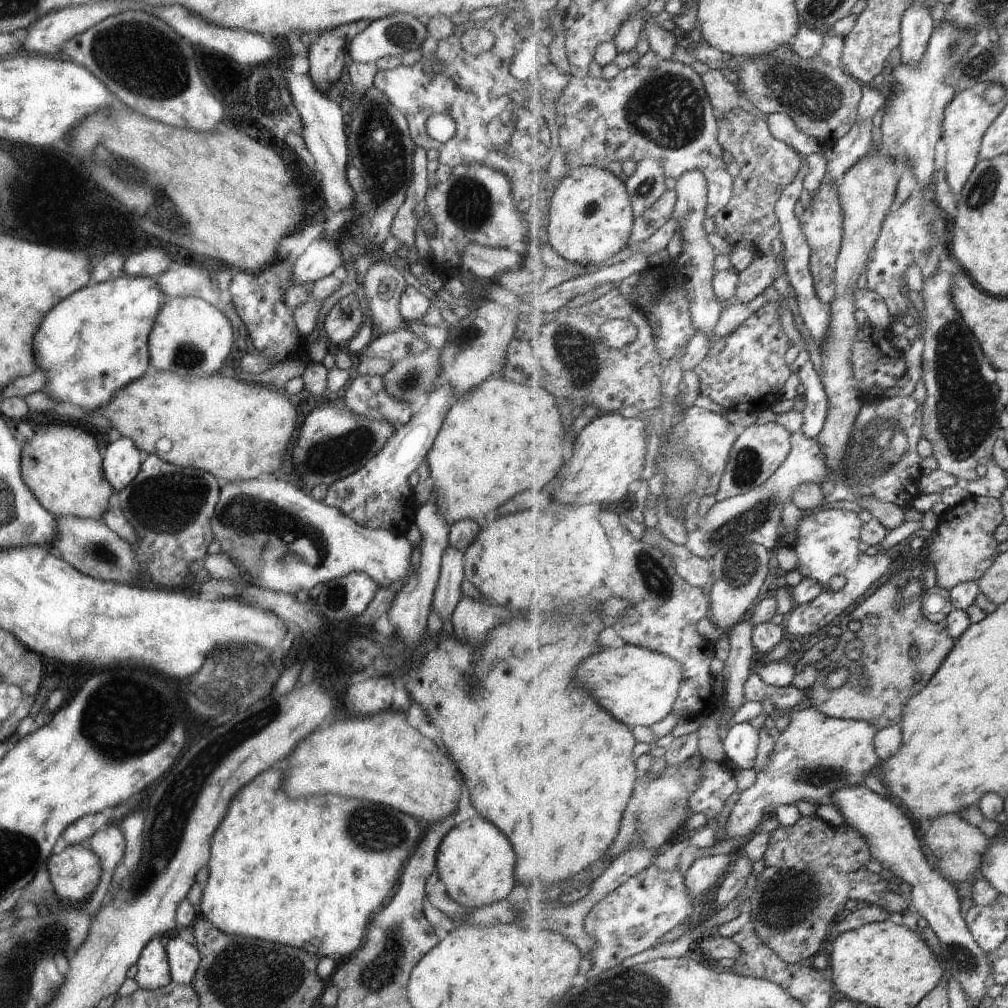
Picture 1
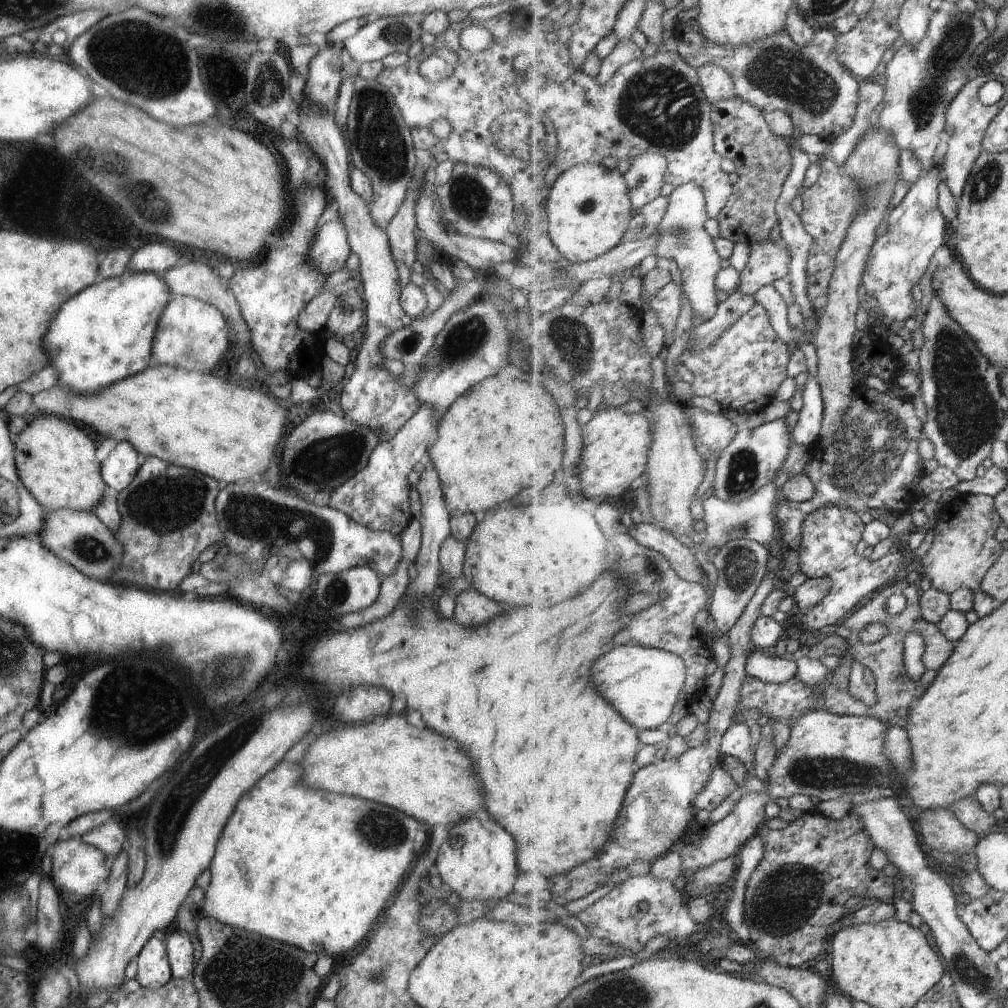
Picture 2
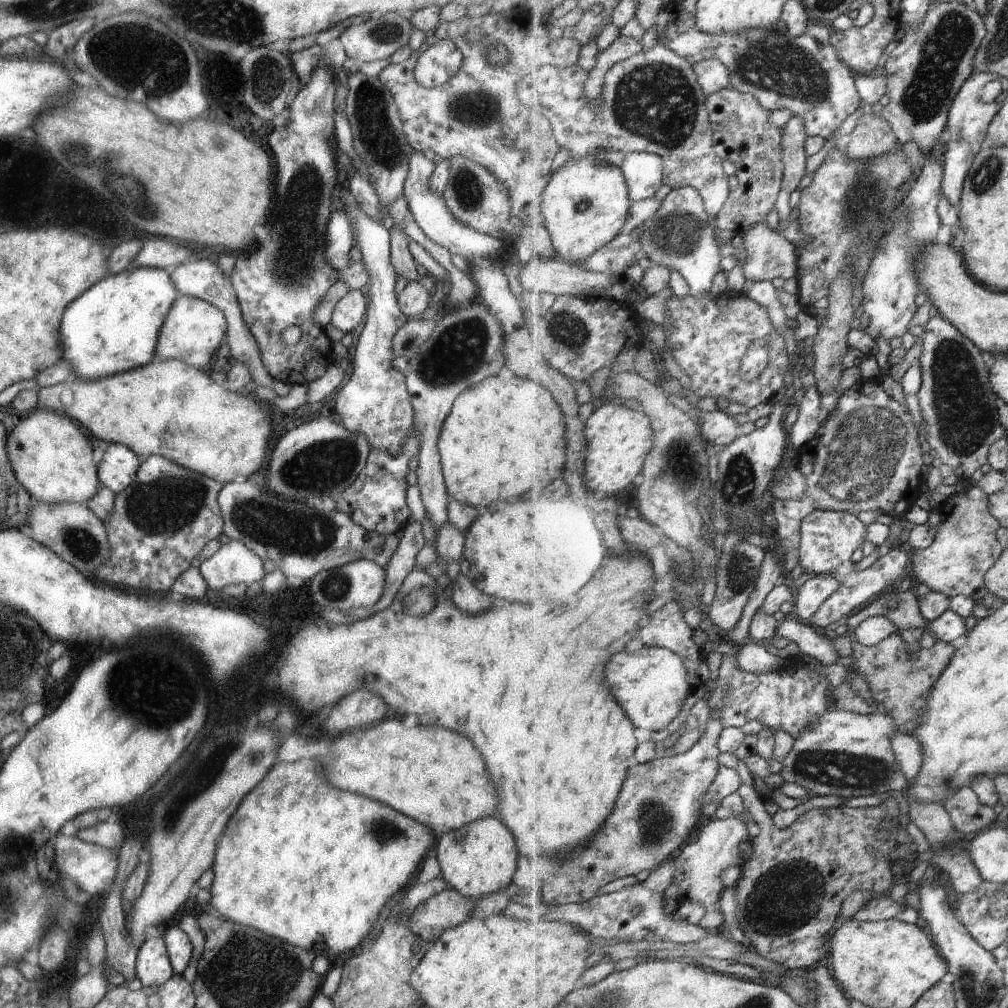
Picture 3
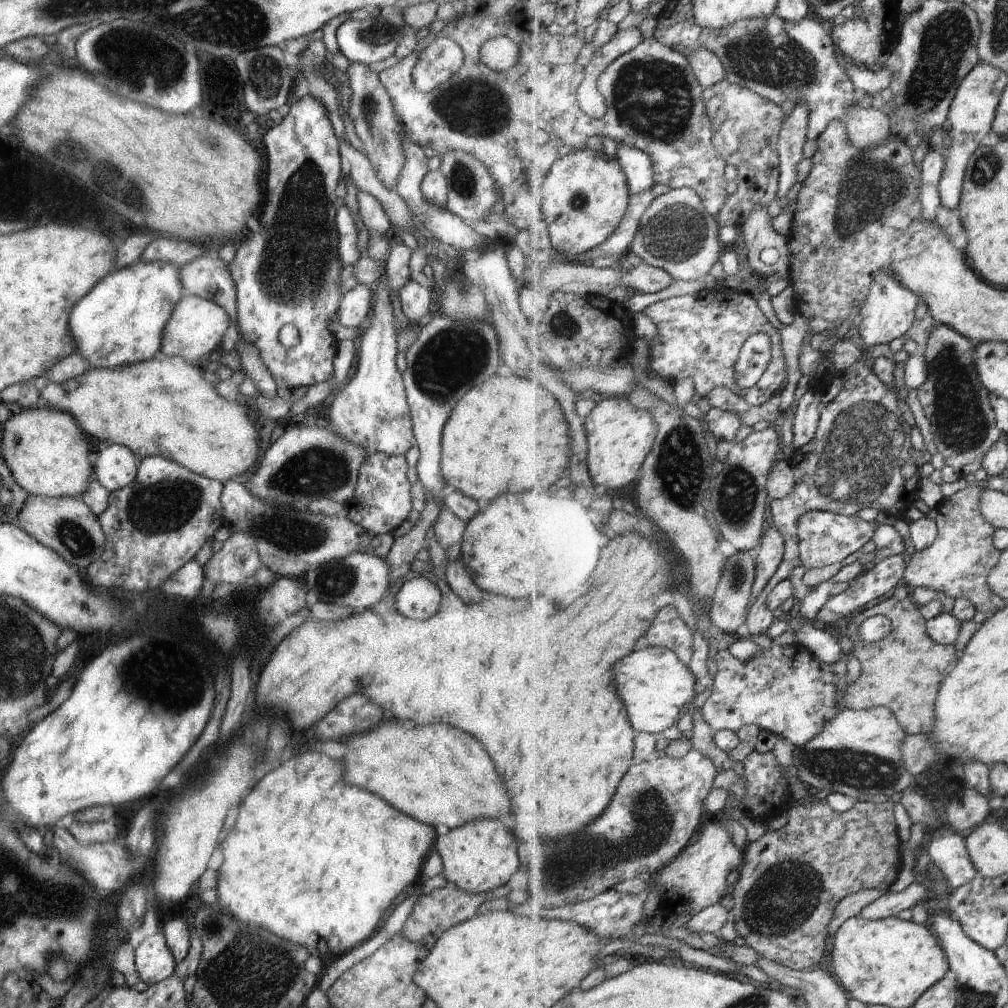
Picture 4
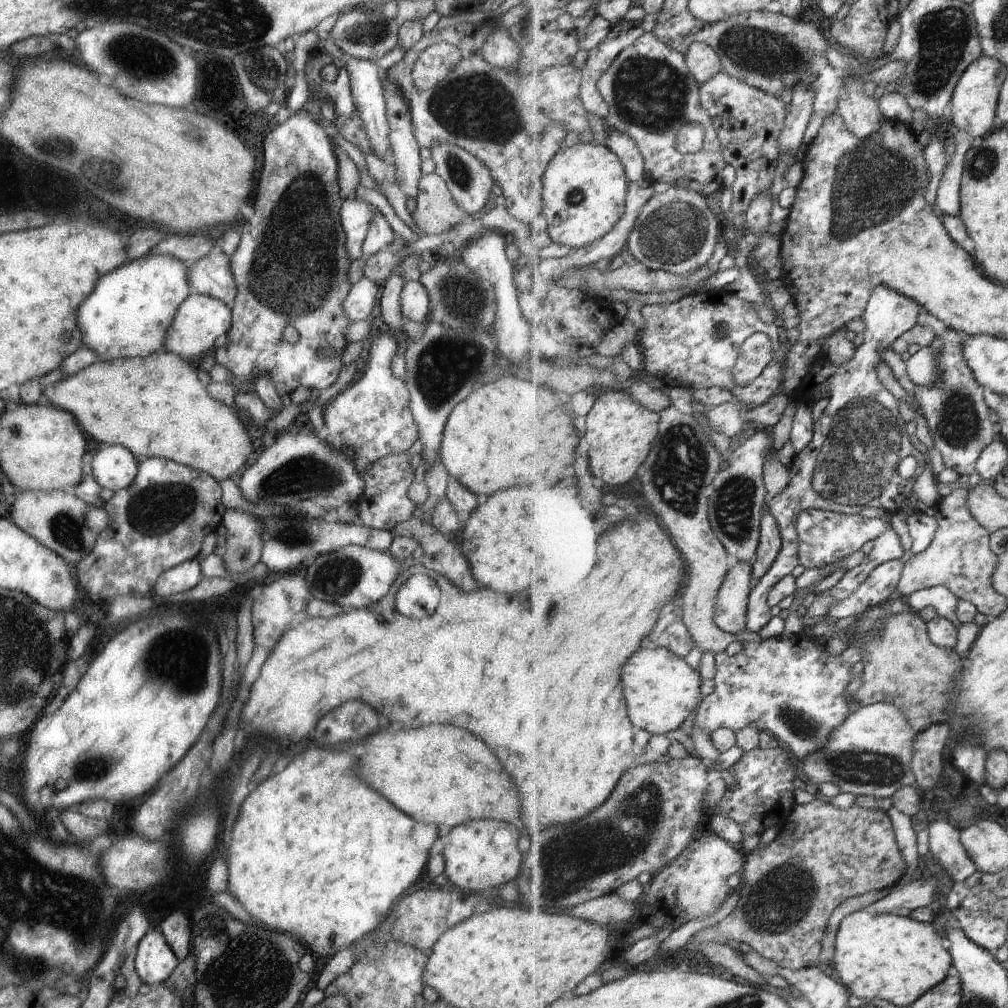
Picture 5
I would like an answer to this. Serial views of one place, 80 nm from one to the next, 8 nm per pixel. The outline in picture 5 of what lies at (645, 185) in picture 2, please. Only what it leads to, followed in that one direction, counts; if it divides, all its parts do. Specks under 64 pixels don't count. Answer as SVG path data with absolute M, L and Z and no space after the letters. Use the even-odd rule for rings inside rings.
M610 130L608 133L608 141L606 146L621 160L624 164L625 172L628 174L630 184L643 184L648 181L645 178L647 170L645 170L645 158L641 154L637 144L633 142L633 138L629 138L627 134L619 134L619 130Z

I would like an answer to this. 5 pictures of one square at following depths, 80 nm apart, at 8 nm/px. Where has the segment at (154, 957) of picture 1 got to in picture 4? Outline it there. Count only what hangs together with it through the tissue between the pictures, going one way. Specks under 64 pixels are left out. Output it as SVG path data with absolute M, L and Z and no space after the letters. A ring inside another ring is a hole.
M160 930L143 938L135 950L135 971L147 985L157 984L173 975L175 966Z

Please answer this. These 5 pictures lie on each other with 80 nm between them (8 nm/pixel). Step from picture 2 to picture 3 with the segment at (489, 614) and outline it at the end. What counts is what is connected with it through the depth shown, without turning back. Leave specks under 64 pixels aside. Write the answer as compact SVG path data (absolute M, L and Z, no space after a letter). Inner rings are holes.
M460 572L450 581L450 585L451 602L467 614L477 610L487 610L493 606L493 602L497 602L495 598L483 594L476 586L473 586L473 583Z

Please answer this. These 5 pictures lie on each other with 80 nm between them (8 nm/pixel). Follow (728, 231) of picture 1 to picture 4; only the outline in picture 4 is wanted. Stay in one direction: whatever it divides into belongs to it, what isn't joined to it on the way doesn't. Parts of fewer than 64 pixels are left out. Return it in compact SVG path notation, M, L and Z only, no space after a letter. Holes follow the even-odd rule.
M723 80L704 90L704 104L712 118L713 146L729 165L738 170L735 182L738 189L728 198L724 209L716 217L720 227L733 227L740 233L755 206L767 208L780 192L780 133L786 120L781 106L761 98L749 88Z

